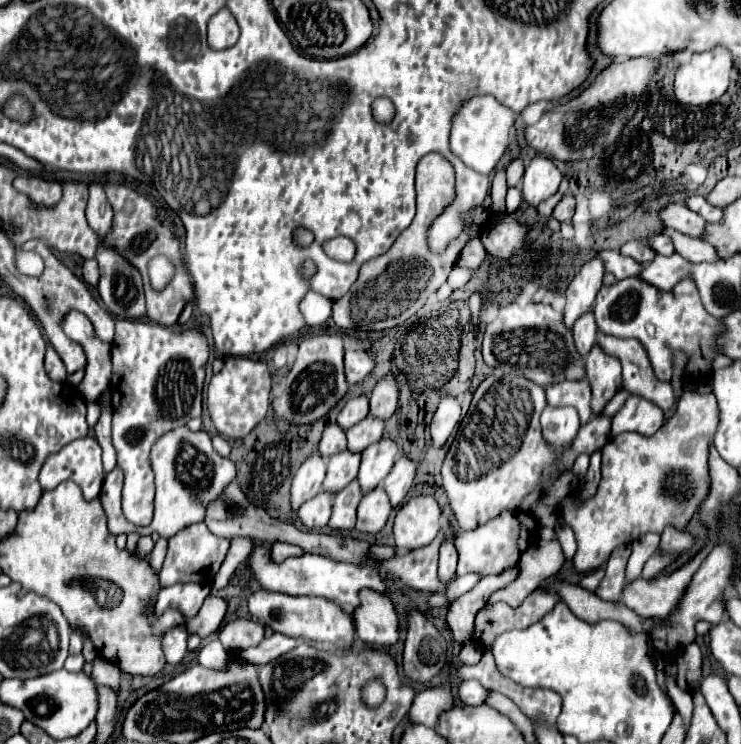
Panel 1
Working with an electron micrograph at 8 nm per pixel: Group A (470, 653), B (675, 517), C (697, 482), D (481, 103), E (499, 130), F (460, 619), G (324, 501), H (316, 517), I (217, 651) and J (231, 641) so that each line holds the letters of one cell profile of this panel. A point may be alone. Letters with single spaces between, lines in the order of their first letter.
A
B C
D E
F
G H
I
J

